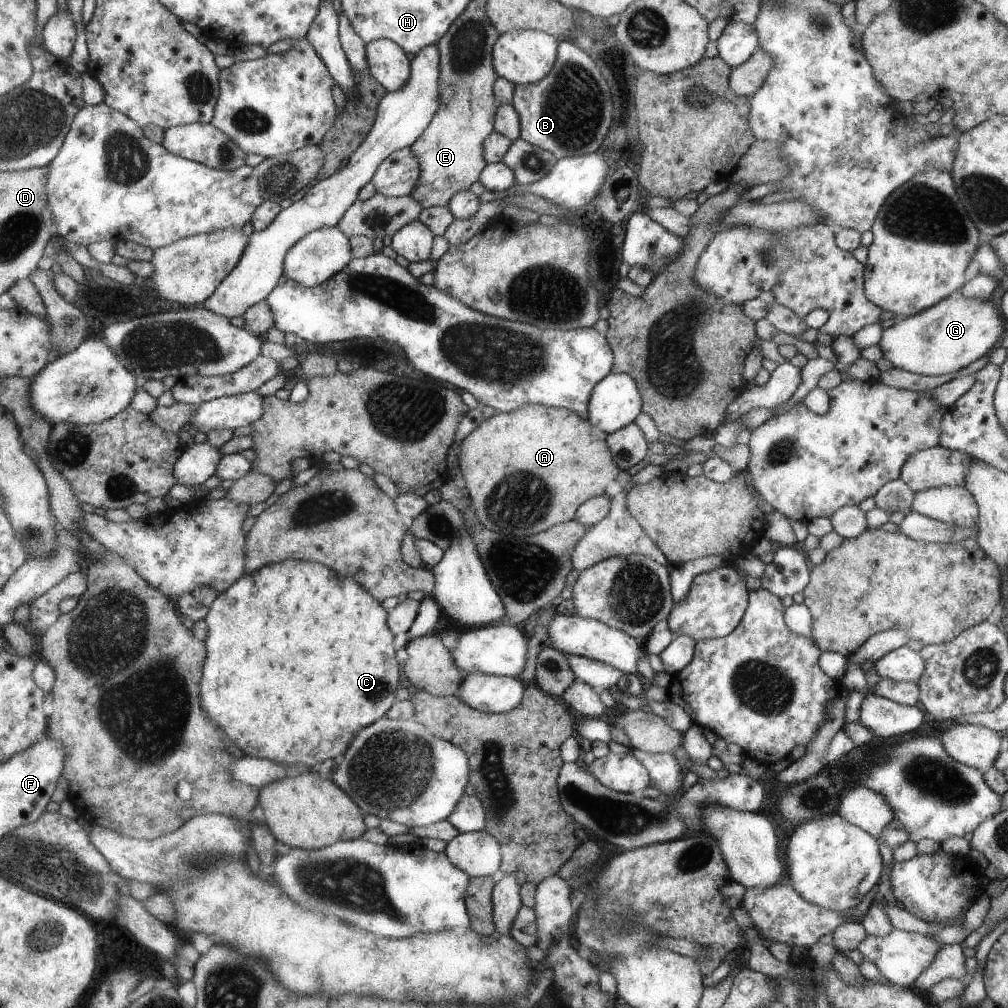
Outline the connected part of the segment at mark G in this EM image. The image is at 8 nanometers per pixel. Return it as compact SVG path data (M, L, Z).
M963 296L955 298L955 300L946 297L921 313L896 319L896 323L891 328L882 331L878 348L881 350L882 358L895 368L919 376L945 376L945 374L957 372L983 357L1004 331L1004 326L995 306L990 301L979 302L975 298L963 298Z

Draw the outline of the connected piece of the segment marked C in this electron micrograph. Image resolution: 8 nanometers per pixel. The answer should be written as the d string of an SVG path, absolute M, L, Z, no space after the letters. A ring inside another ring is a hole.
M285 560L285 562L275 562L265 566L255 574L245 575L236 585L231 586L225 593L219 594L210 607L206 619L209 626L209 636L206 641L208 658L200 685L205 710L209 710L211 719L219 722L219 728L224 736L227 737L229 734L231 742L235 740L243 755L249 757L259 756L285 766L301 764L303 760L303 764L315 766L327 758L335 758L343 754L361 728L367 728L381 716L386 717L387 711L397 702L395 696L401 684L401 662L397 660L397 650L393 644L396 635L389 630L388 617L389 611L385 610L383 604L377 598L373 598L359 582L355 582L353 578L343 578L339 572L323 564L313 564L303 560Z

